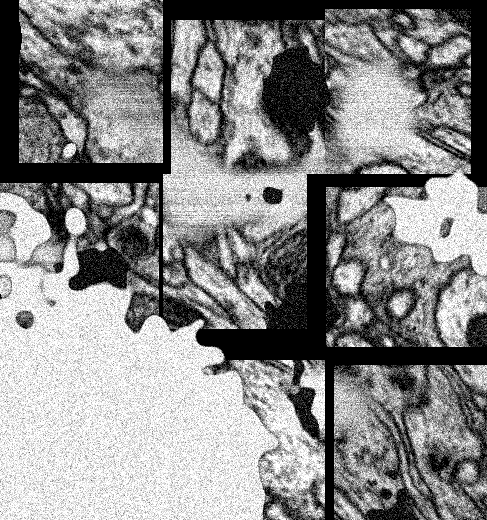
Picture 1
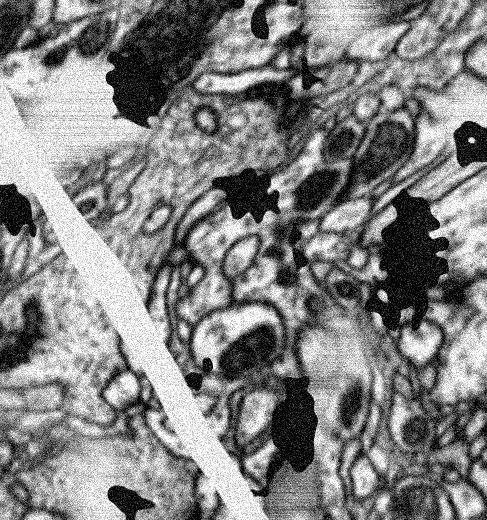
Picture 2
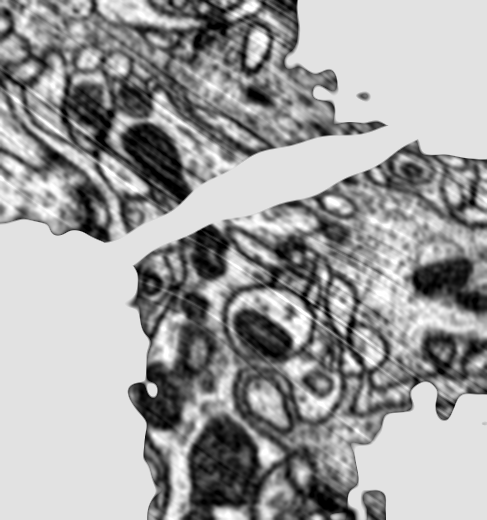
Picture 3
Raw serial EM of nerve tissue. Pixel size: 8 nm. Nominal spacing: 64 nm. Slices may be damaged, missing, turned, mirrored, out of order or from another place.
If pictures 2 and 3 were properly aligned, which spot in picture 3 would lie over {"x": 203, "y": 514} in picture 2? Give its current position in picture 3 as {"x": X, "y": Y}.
{"x": 315, "y": 487}

